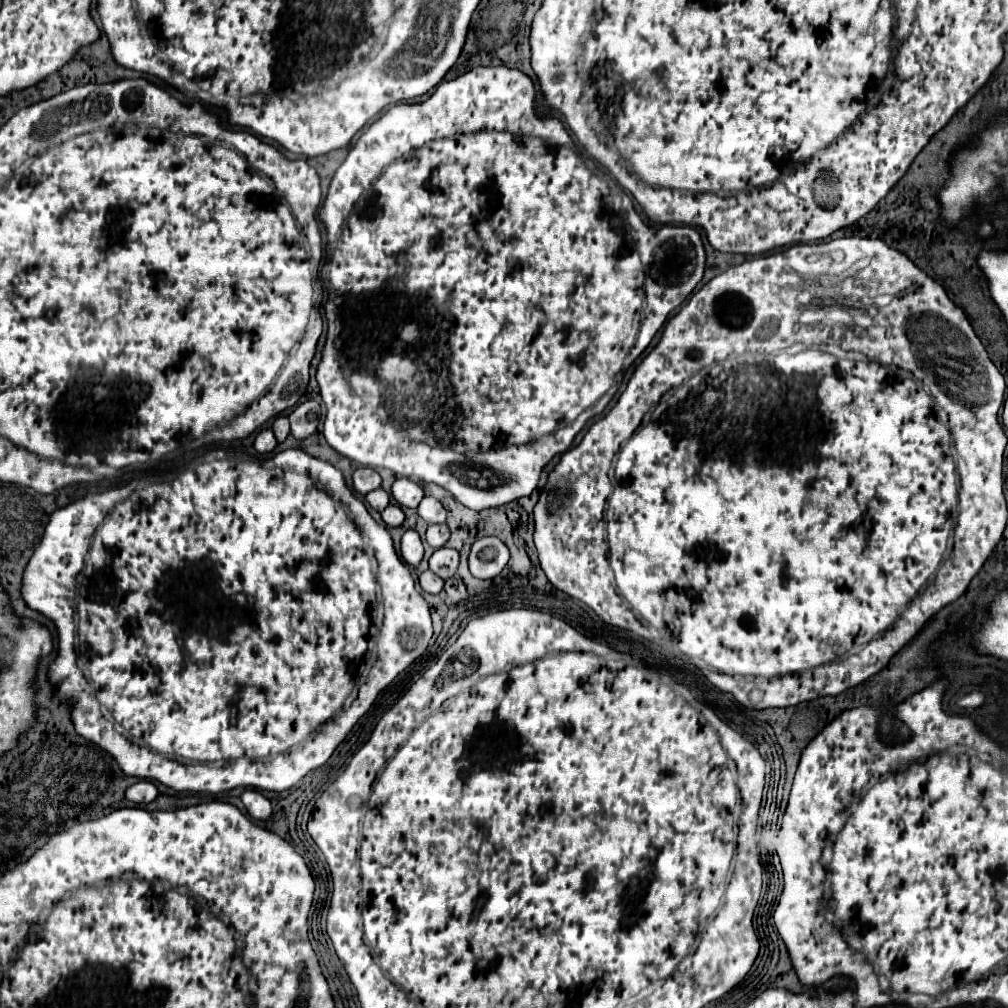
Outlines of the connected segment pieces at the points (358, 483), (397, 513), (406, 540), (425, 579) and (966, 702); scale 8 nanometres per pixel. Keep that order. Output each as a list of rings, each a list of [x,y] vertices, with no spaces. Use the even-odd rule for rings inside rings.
[[[358,468],[354,472],[354,488],[358,494],[368,494],[368,492],[380,488],[380,482],[382,482],[380,474],[372,468]]]
[[[386,506],[382,510],[382,520],[386,526],[400,526],[404,522],[404,512],[398,506]]]
[[[406,530],[406,534],[402,536],[400,552],[402,552],[402,558],[410,566],[418,566],[420,564],[422,556],[424,556],[424,548],[422,548],[422,540],[420,540],[416,530]]]
[[[426,570],[418,576],[418,582],[422,586],[424,592],[430,592],[430,594],[438,594],[442,588],[444,588],[444,580],[438,578],[432,570]]]
[[[970,692],[968,696],[964,696],[964,698],[960,698],[958,702],[956,702],[960,708],[980,708],[982,704],[984,704],[984,694],[982,692]]]

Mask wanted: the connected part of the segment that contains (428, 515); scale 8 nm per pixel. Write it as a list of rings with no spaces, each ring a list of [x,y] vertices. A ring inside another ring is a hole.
[[[424,496],[422,498],[422,502],[418,506],[418,514],[426,522],[430,522],[430,524],[444,524],[446,522],[446,510],[444,510],[444,506],[436,498],[432,498],[432,496]]]

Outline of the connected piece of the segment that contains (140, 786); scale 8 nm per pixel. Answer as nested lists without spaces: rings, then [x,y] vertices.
[[[148,780],[136,782],[136,784],[132,784],[132,786],[126,790],[126,798],[128,798],[130,802],[134,802],[134,804],[148,804],[148,802],[152,802],[156,796],[158,796],[158,790],[156,790],[156,786],[154,786],[152,782],[148,782]]]

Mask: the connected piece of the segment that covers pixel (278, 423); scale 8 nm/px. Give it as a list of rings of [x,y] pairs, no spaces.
[[[278,416],[278,418],[274,420],[274,424],[272,424],[272,430],[274,430],[274,434],[276,434],[278,442],[282,442],[282,440],[290,434],[290,424],[288,424],[288,418],[286,418],[286,416]]]

